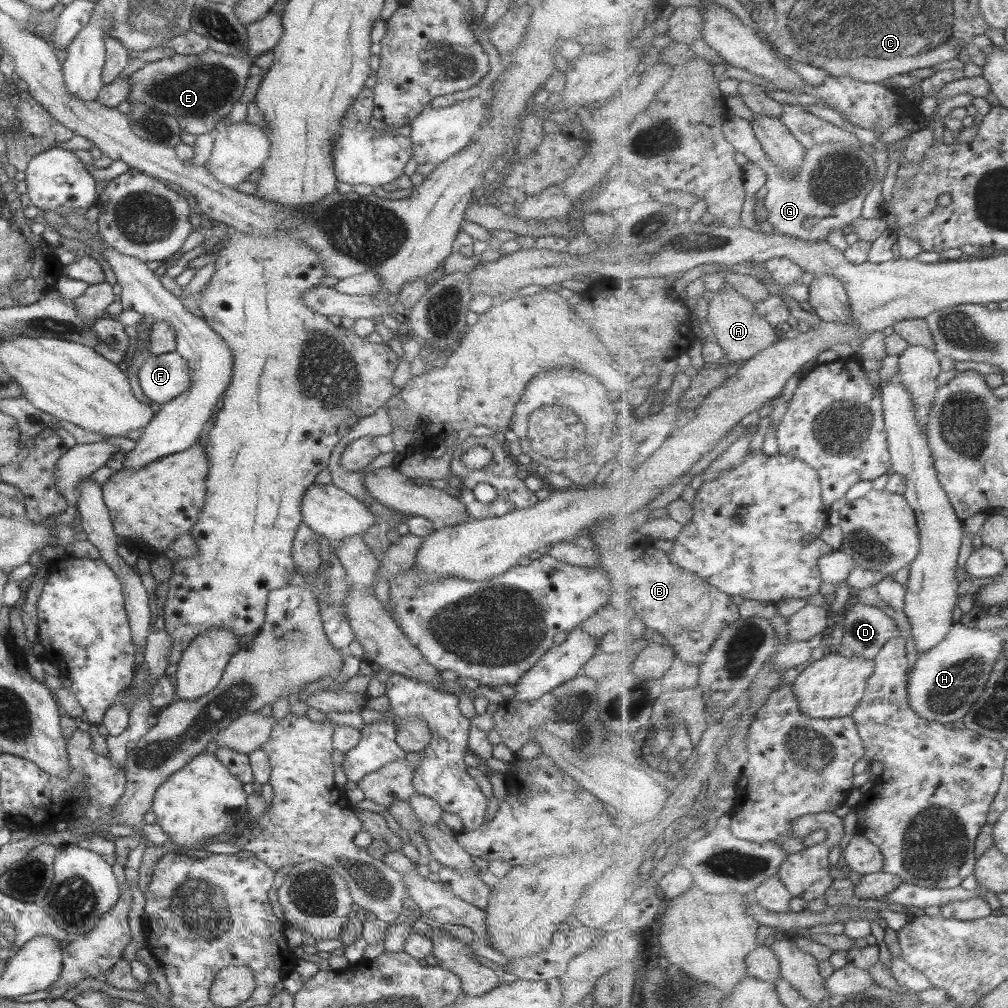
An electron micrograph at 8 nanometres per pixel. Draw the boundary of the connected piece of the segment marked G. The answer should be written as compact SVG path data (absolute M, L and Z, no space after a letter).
M730 116L725 120L724 135L737 152L765 171L768 193L763 204L775 233L817 242L827 240L833 230L842 230L860 218L863 204L877 180L878 168L873 154L842 142L820 144L806 150L804 163L796 177L786 177L761 146L751 124L745 118Z

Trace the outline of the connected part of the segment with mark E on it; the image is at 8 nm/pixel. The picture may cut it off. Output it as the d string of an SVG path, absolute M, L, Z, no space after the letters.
M273 12L245 26L245 46L241 57L219 55L207 50L197 56L174 54L153 62L127 76L130 91L126 102L143 104L151 110L171 116L179 128L189 134L209 134L219 120L223 120L238 102L248 79L249 67L257 56L271 51L281 37L281 16Z

